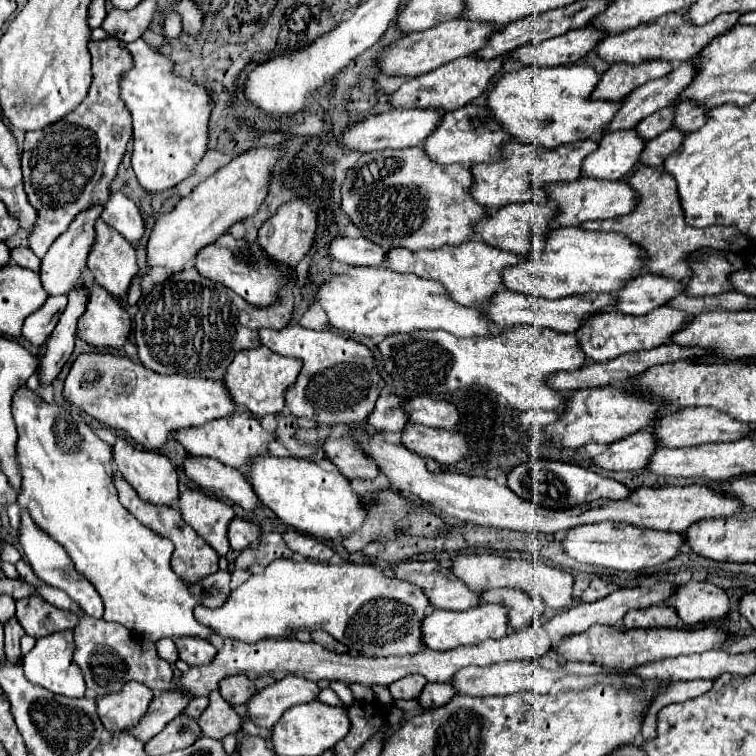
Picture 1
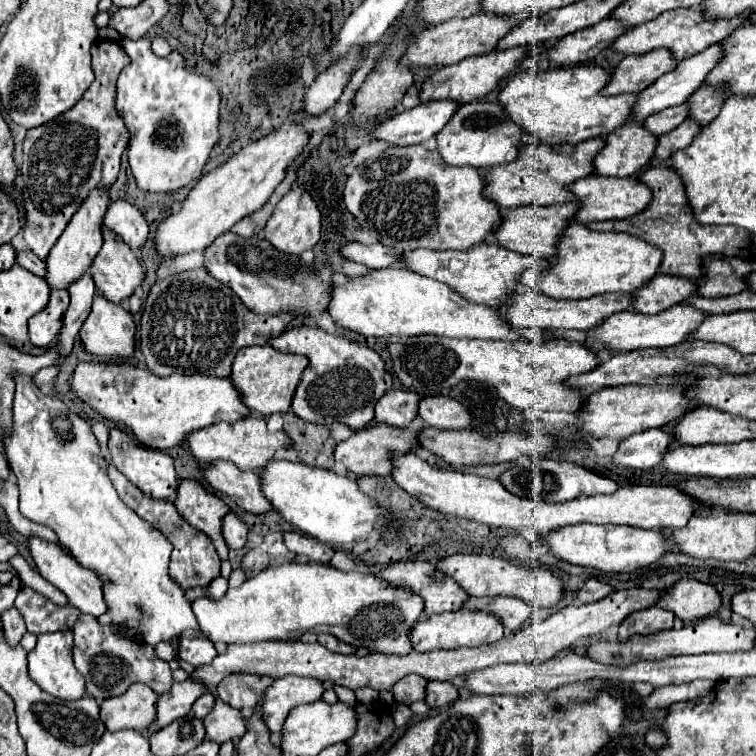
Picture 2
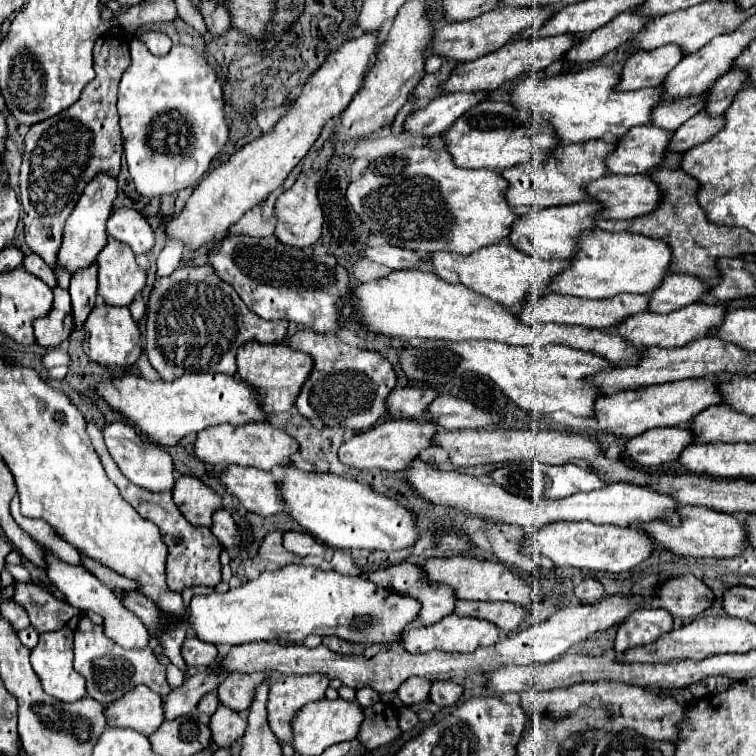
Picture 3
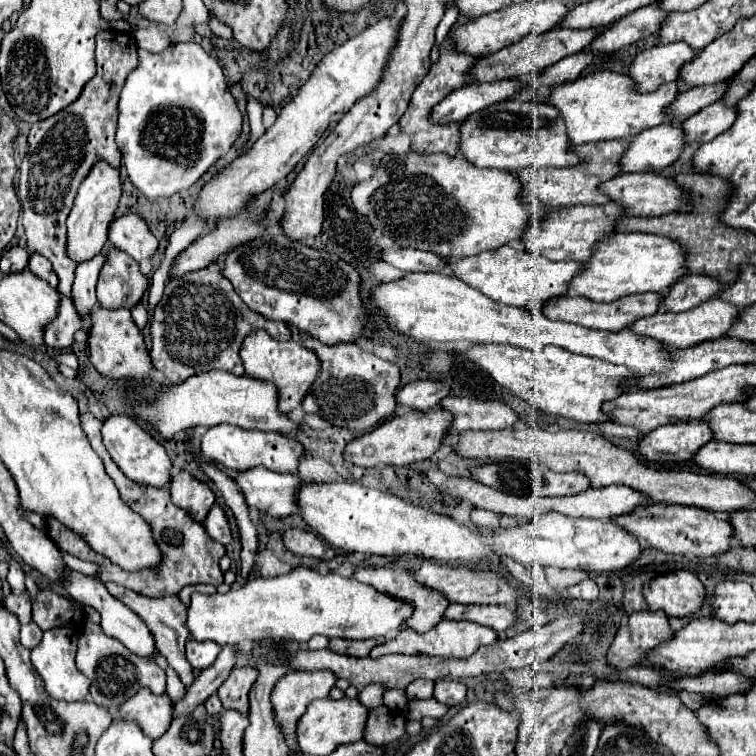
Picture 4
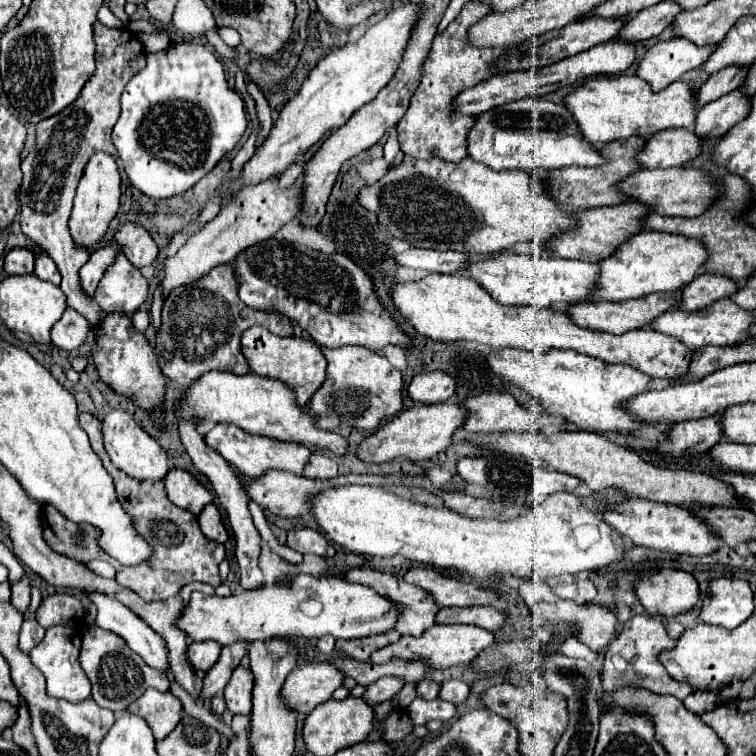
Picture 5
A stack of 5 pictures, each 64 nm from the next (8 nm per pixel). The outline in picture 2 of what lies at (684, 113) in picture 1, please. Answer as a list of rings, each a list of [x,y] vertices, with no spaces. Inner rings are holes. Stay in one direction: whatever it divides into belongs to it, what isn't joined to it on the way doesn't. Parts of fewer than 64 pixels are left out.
[[[700,88],[700,90],[688,100],[688,104],[690,104],[690,108],[692,108],[690,118],[698,120],[702,126],[710,124],[710,122],[718,116],[718,112],[720,112],[722,104],[726,102],[726,98],[728,98],[728,96],[722,98],[720,94],[716,94],[716,88]]]

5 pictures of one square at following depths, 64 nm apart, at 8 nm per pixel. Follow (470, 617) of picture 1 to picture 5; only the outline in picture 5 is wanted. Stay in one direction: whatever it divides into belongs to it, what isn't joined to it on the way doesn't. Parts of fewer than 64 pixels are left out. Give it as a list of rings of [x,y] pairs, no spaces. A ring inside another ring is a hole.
[[[456,624],[456,626],[432,626],[428,628],[420,638],[412,638],[412,636],[402,636],[398,642],[380,648],[372,654],[372,662],[374,664],[388,664],[394,658],[400,660],[420,660],[426,662],[428,666],[432,666],[434,670],[448,670],[454,666],[462,666],[462,664],[470,664],[484,648],[488,648],[494,642],[494,634],[478,628],[478,626],[464,626],[464,624]]]

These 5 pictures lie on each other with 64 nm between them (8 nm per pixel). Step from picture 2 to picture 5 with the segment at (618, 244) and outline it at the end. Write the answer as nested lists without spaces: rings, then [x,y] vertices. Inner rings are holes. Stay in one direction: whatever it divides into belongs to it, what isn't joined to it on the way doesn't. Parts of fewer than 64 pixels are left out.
[[[642,232],[622,244],[618,252],[600,262],[600,284],[594,292],[596,300],[622,302],[630,298],[642,298],[654,292],[672,292],[690,284],[708,260],[706,246],[688,236],[668,234],[668,232]]]

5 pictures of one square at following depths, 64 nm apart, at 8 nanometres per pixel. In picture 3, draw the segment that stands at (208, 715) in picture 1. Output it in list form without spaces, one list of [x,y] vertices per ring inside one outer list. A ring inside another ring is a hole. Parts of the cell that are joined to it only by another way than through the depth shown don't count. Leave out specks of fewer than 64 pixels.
[[[220,704],[210,720],[210,730],[212,730],[212,740],[220,748],[230,748],[232,744],[236,744],[236,740],[244,736],[246,720],[240,718],[236,710],[230,710]]]

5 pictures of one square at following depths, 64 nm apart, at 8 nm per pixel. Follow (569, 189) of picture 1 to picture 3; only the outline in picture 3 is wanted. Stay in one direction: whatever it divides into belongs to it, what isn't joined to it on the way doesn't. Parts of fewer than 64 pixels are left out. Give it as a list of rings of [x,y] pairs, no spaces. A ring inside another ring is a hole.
[[[606,174],[588,184],[588,194],[604,204],[600,216],[606,220],[652,214],[662,204],[660,188],[646,174]]]

